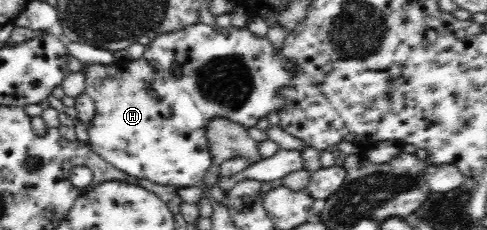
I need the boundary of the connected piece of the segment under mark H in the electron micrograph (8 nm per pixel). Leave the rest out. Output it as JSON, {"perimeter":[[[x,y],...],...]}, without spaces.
{"perimeter":[[[198,23],[189,26],[187,29],[176,32],[166,33],[151,40],[145,45],[144,53],[140,58],[139,64],[124,65],[119,63],[119,57],[110,64],[79,64],[74,68],[84,75],[85,94],[94,102],[95,114],[93,118],[87,122],[87,134],[89,142],[92,145],[92,151],[96,152],[104,161],[112,164],[117,170],[130,176],[146,179],[156,184],[170,184],[172,186],[196,187],[200,180],[204,179],[205,173],[211,166],[211,155],[209,154],[208,141],[206,141],[206,126],[212,118],[224,117],[238,124],[242,124],[246,128],[255,126],[259,119],[266,119],[272,112],[277,112],[284,102],[277,98],[277,91],[280,91],[288,82],[288,78],[292,76],[292,61],[284,59],[280,52],[272,49],[272,43],[267,37],[258,39],[254,37],[246,28],[227,28],[214,29],[210,26]]]}

